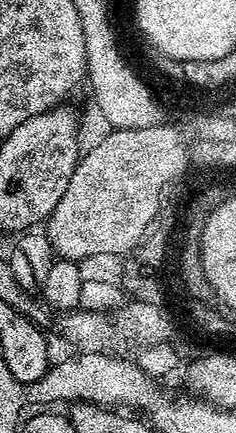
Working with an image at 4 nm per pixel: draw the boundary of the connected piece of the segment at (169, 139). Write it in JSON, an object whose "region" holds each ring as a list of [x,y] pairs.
{"region":[[[164,124],[154,125],[147,129],[113,129],[107,132],[105,138],[98,145],[93,145],[89,150],[80,154],[75,171],[71,175],[71,183],[67,183],[67,191],[63,191],[63,199],[59,199],[59,203],[55,207],[55,211],[50,215],[47,224],[44,226],[43,232],[49,239],[50,250],[58,258],[66,261],[84,262],[84,257],[100,257],[101,259],[112,258],[109,249],[127,249],[142,232],[145,222],[149,222],[154,208],[157,206],[157,189],[161,189],[161,185],[165,185],[165,181],[169,181],[169,177],[173,177],[173,173],[177,173],[177,169],[181,169],[181,152],[187,149],[186,142],[181,141],[181,137],[173,129],[165,128]]]}

